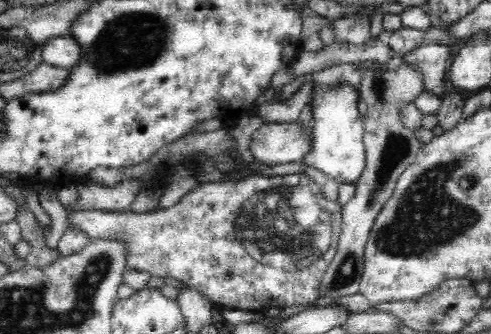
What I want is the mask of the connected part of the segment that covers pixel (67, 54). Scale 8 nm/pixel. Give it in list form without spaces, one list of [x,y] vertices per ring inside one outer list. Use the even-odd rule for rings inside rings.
[[[70,35],[57,36],[42,45],[42,59],[52,67],[70,70],[77,67],[81,48]]]

